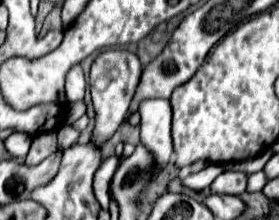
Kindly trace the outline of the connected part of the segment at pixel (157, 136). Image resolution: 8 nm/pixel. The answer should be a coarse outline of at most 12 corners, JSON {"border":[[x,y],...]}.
{"border":[[143,100],[141,142],[161,170],[171,152],[169,100]]}

